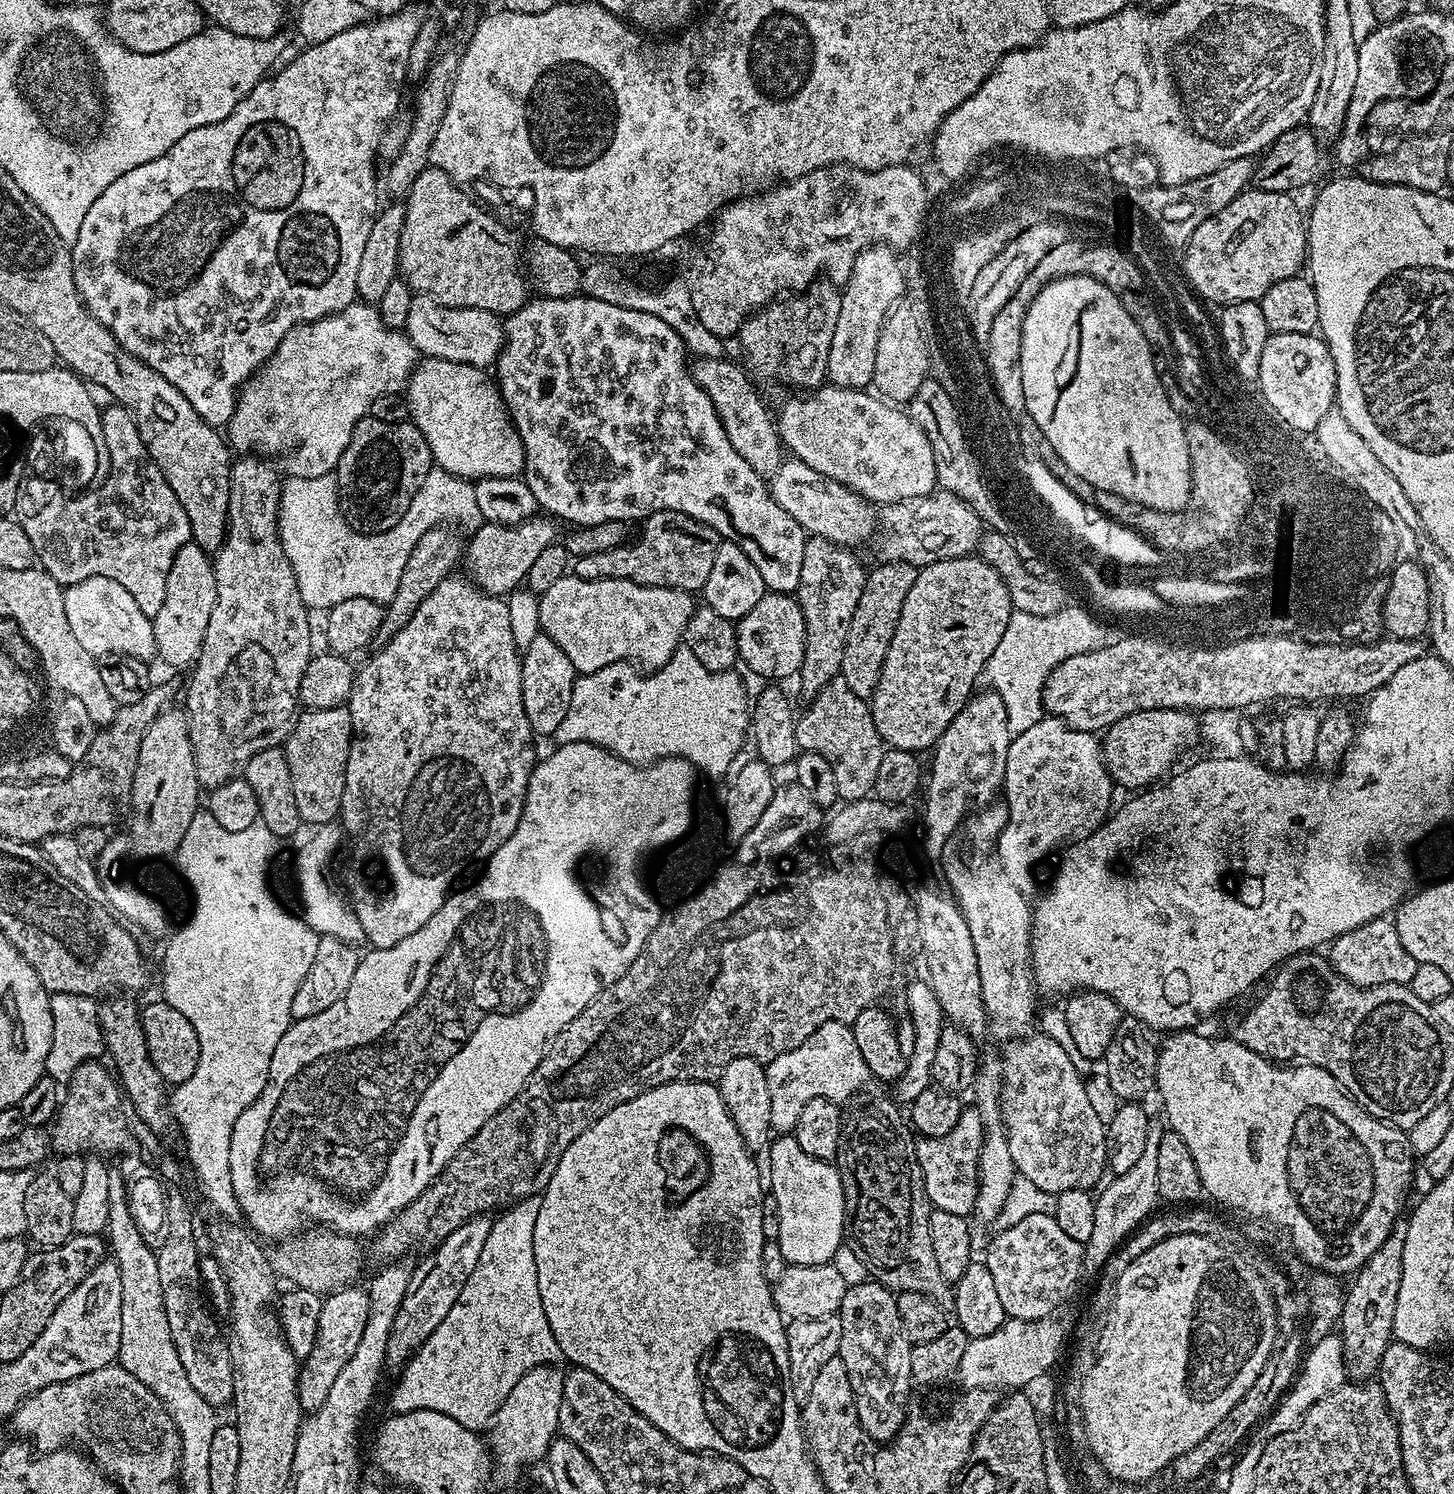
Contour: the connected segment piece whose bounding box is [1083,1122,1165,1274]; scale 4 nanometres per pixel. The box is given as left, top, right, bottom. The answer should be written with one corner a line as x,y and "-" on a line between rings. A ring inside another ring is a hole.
1156,1122
1149,1123
1145,1151
1138,1158
1138,1163
1126,1170
1126,1174
1109,1179
1107,1183
1099,1189
1095,1197
1094,1206
1094,1227
1090,1233
1090,1238
1084,1246
1084,1271
1088,1274
1099,1273
1104,1267
1104,1263
1114,1255
1117,1248
1148,1219
1153,1215
1155,1204
1160,1200
1158,1190
1158,1147
1164,1137
1164,1128

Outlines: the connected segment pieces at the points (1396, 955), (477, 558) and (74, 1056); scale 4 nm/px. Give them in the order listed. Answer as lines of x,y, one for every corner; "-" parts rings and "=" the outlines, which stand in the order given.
1388,918
1371,920
1342,934
1332,941
1326,955
1339,976
1363,988
1379,984
1408,985
1417,966
1415,958
1406,951
1406,946
1402,946
1395,923
=
544,514
531,516
520,524
490,524
481,523
480,527
471,533
472,541
466,544
466,564
472,583
492,596
507,597
515,592
528,579
530,566
538,559
538,554
546,550
557,539
555,519
=
54,992
49,995
50,1018
54,1018
54,1038
50,1038
50,1054
46,1054
44,1071
60,1086
66,1086
74,1078
74,1070
88,1060
105,1055
104,1031
100,1025
100,1010
91,996

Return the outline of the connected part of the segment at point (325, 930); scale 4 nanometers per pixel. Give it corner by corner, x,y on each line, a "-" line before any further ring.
339,823
319,825
318,830
304,844
304,852
296,856
296,876
300,879
300,900
304,903
303,915
308,921
308,925
321,936
333,936
344,944
353,946
359,945
364,940
362,922
352,913
351,907
344,904
328,889
328,884
324,881
324,872
320,869
320,856
332,856
336,852
336,847
342,844
342,828

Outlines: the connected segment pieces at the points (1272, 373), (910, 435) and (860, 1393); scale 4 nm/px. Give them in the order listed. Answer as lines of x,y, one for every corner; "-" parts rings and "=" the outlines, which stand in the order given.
1273,332
1266,338
1266,346
1262,346
1262,362
1258,362
1258,378
1255,383
1260,387
1259,395
1294,430
1315,433
1318,422
1333,409
1336,401
1336,367
1334,358
1330,354
1328,344
1319,335
1286,334
=
828,382
807,394
792,394
781,406
780,416
778,412
778,431
781,445
795,459
806,462
806,466
818,470
818,474
826,474
826,478
834,478
834,482
842,482
842,486
854,490
873,505
922,498
937,491
936,455
928,435
907,411
885,402
871,391
837,388
=
864,1278
861,1284
849,1283
838,1313
842,1322
839,1358
850,1378
860,1425
866,1434
870,1434
870,1438
881,1442
891,1442
900,1433
900,1427
910,1411
908,1391
914,1388
910,1374
913,1343
904,1331
896,1297
897,1293
885,1284

